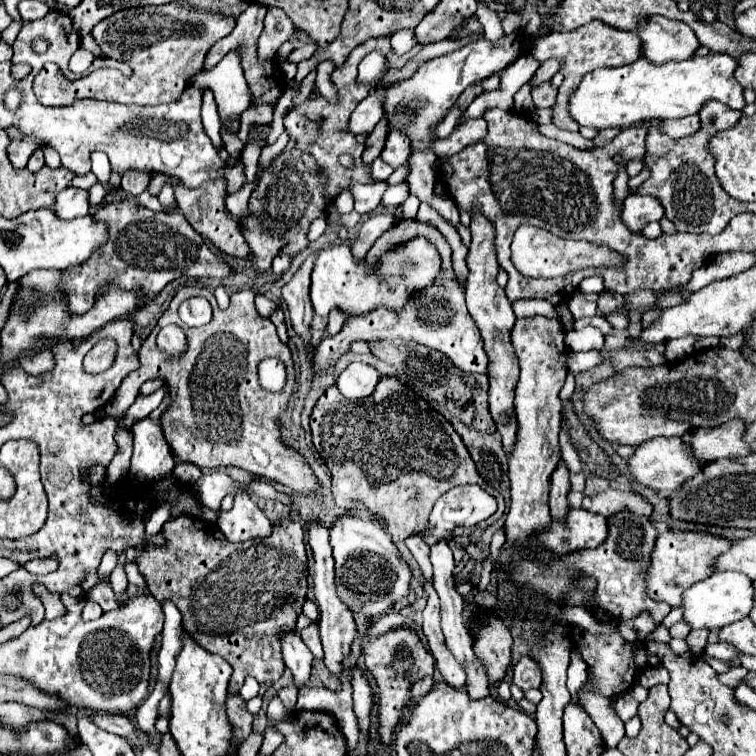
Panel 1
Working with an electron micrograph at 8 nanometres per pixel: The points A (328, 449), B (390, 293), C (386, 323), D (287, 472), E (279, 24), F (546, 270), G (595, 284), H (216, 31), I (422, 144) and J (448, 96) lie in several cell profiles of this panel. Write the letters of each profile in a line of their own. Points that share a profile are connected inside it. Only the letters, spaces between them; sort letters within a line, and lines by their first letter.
A
B
C
D
E
F
G
H
I J

